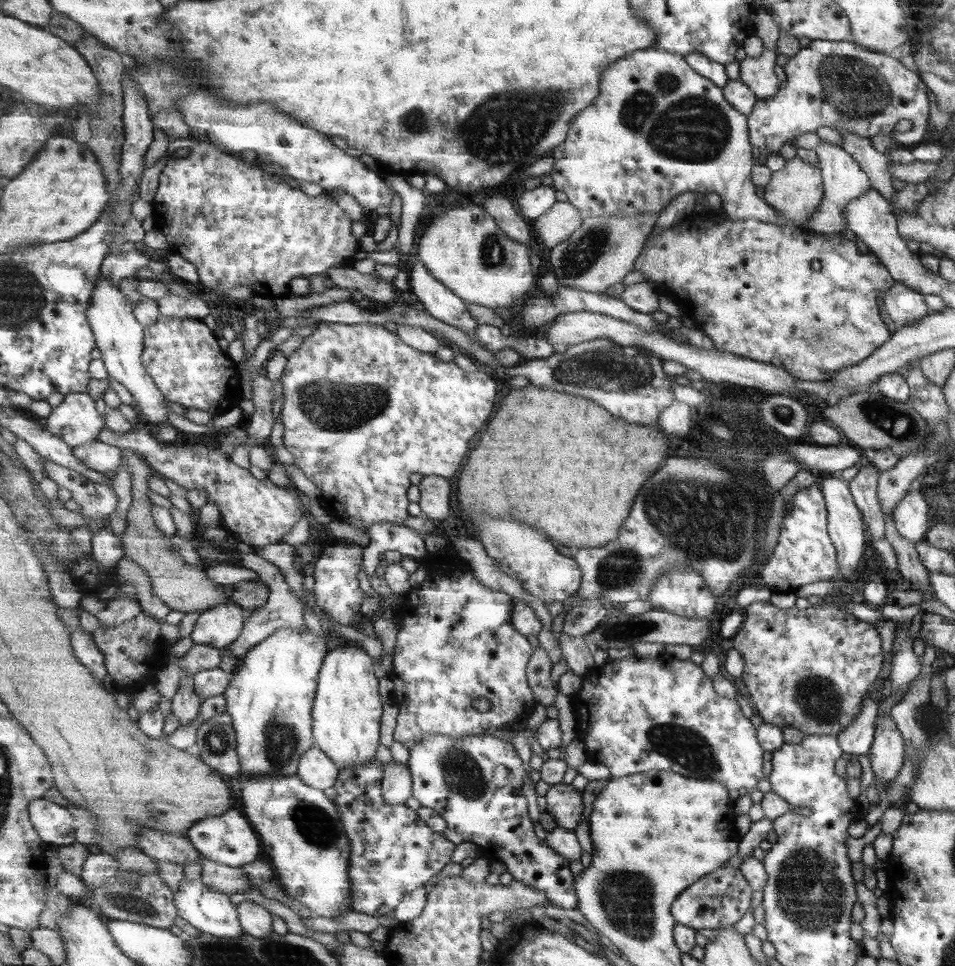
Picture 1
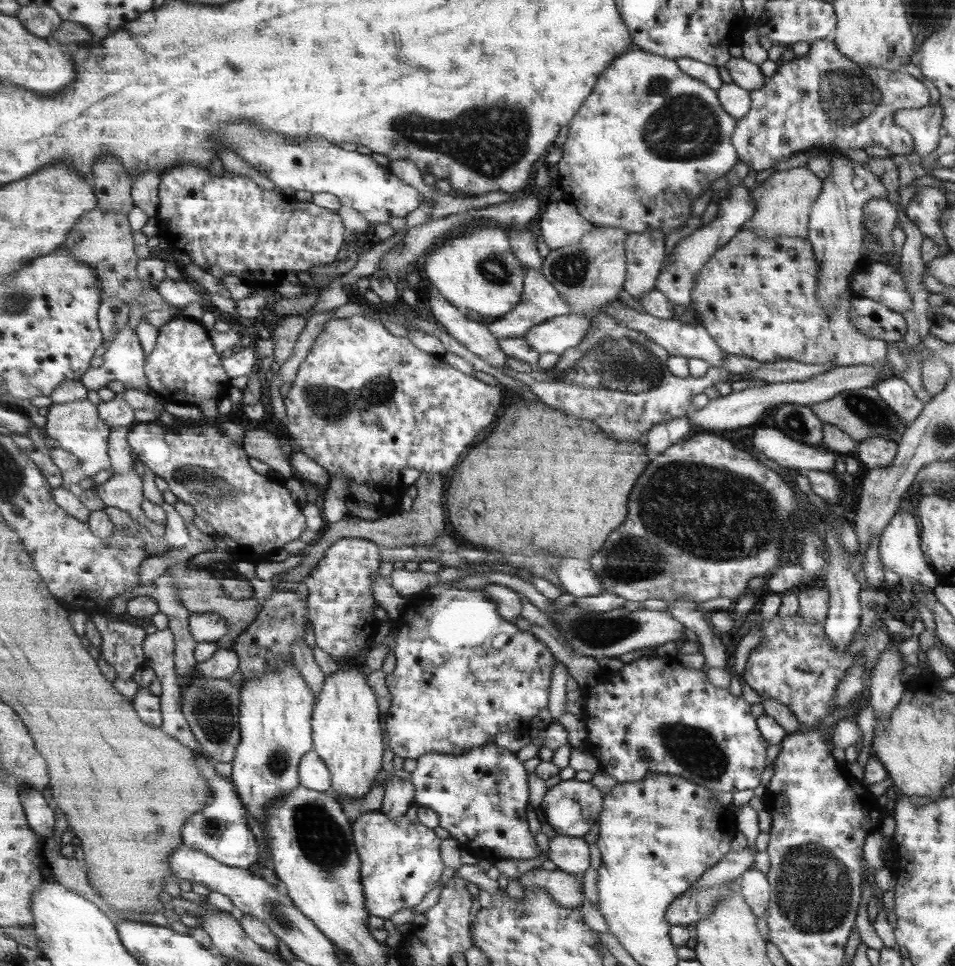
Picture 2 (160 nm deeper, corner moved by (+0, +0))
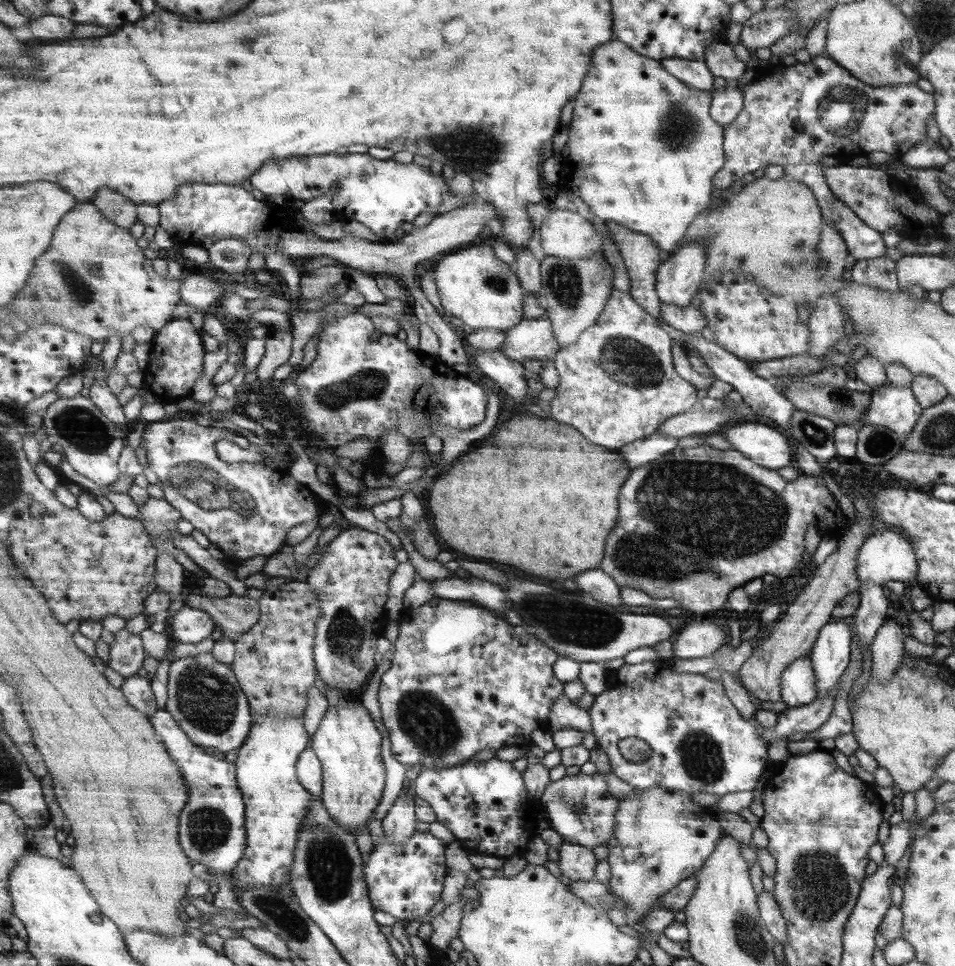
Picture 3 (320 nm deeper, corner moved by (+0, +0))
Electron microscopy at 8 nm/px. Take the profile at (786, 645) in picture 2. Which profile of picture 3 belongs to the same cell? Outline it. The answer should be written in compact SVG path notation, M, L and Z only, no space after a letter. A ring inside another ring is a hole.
M809 653L794 660L780 674L781 699L788 707L809 704L817 695L817 680L811 666Z

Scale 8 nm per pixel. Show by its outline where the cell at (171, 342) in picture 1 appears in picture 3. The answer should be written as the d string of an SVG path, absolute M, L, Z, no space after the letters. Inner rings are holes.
M188 319L173 320L163 331L154 336L151 345L150 364L145 372L144 386L161 400L178 402L191 396L191 388L203 374L203 356L207 350L203 346L203 336Z

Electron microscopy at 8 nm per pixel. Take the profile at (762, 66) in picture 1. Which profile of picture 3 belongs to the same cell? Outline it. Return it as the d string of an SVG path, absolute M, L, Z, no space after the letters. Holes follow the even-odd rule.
M723 41L710 44L705 50L703 61L714 78L723 78L730 84L737 82L747 68L733 55L731 45Z

